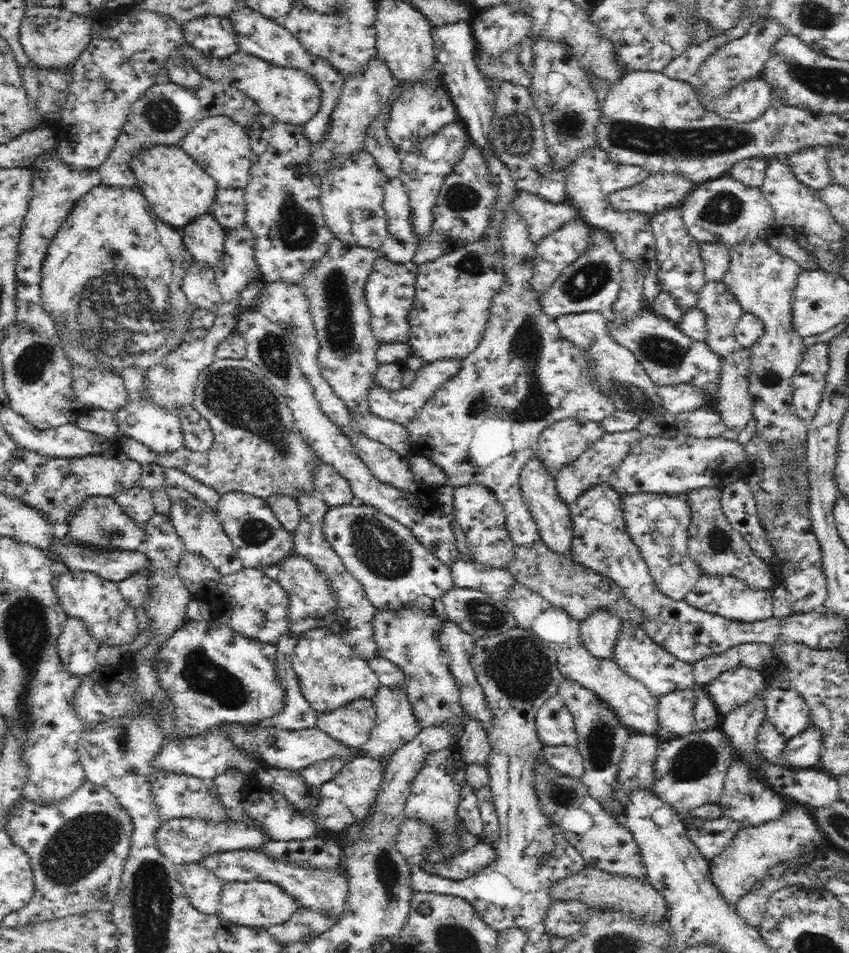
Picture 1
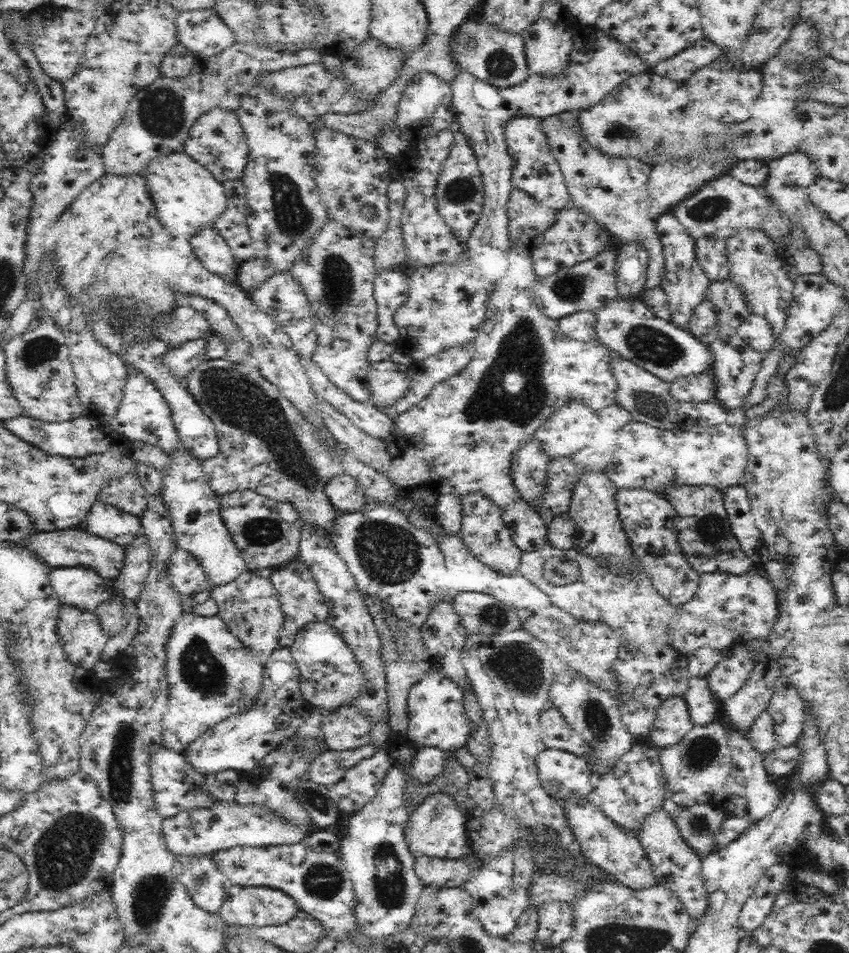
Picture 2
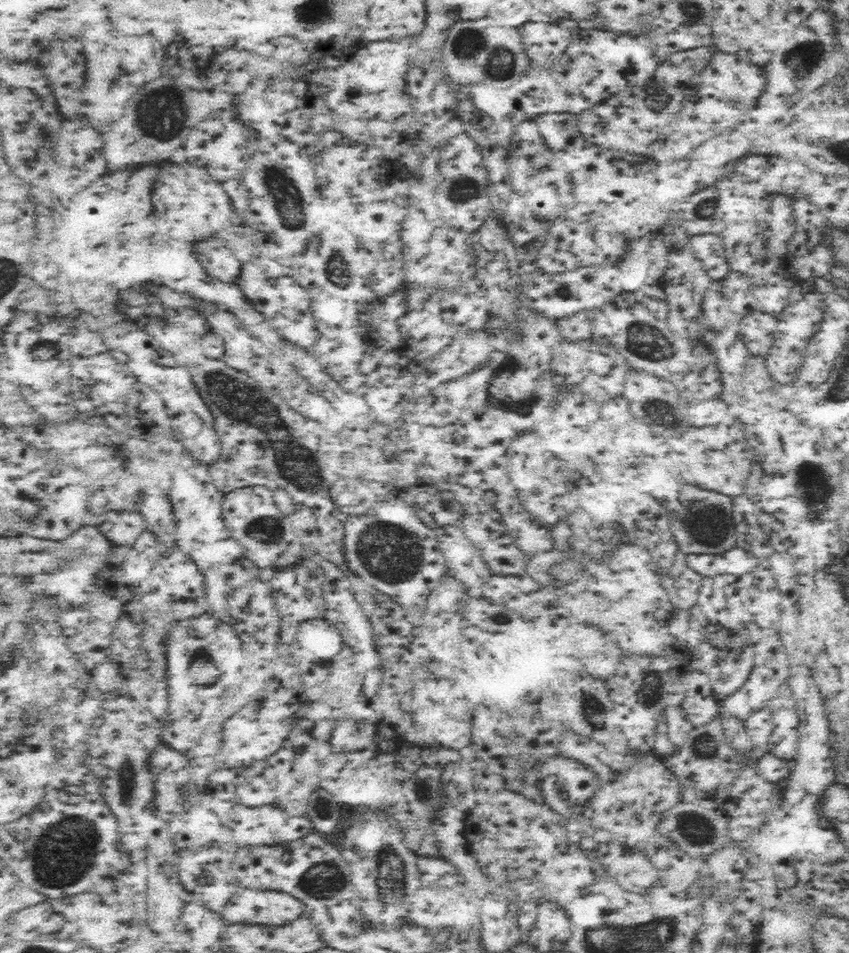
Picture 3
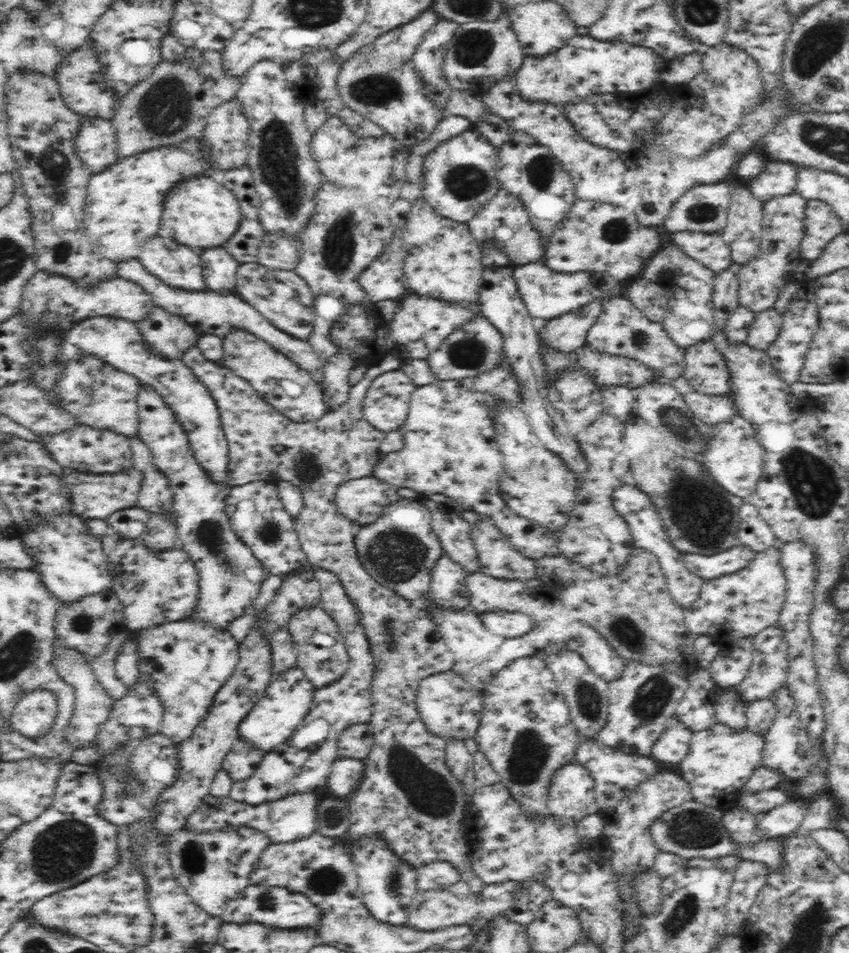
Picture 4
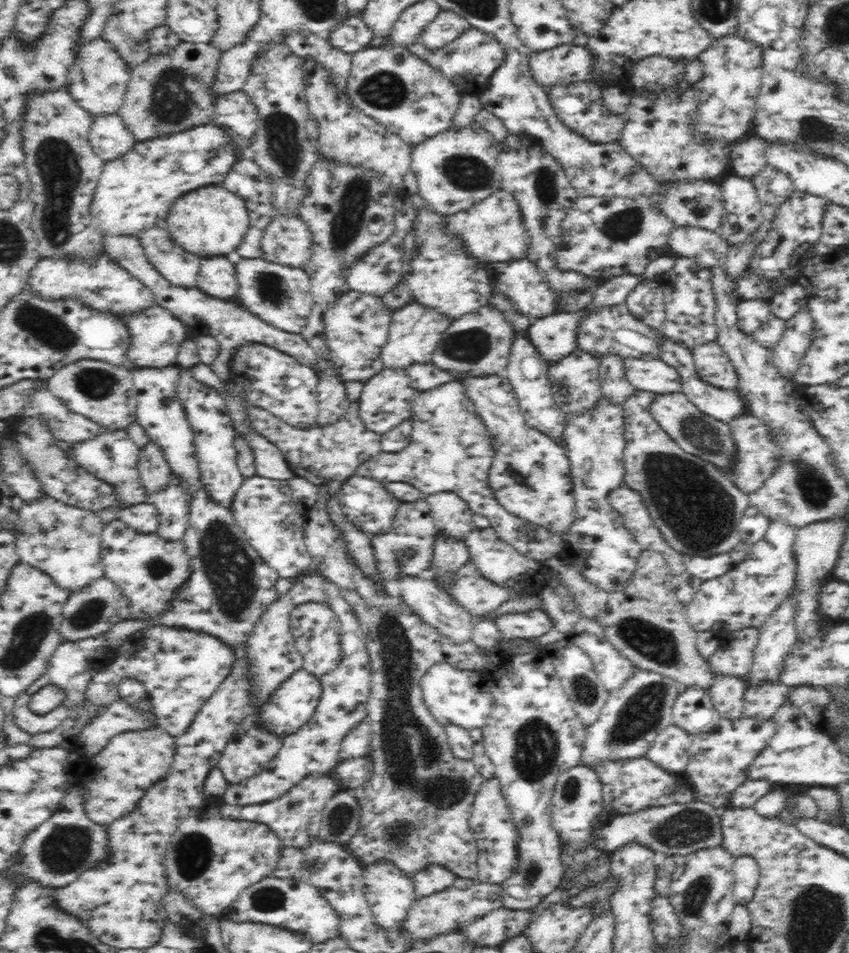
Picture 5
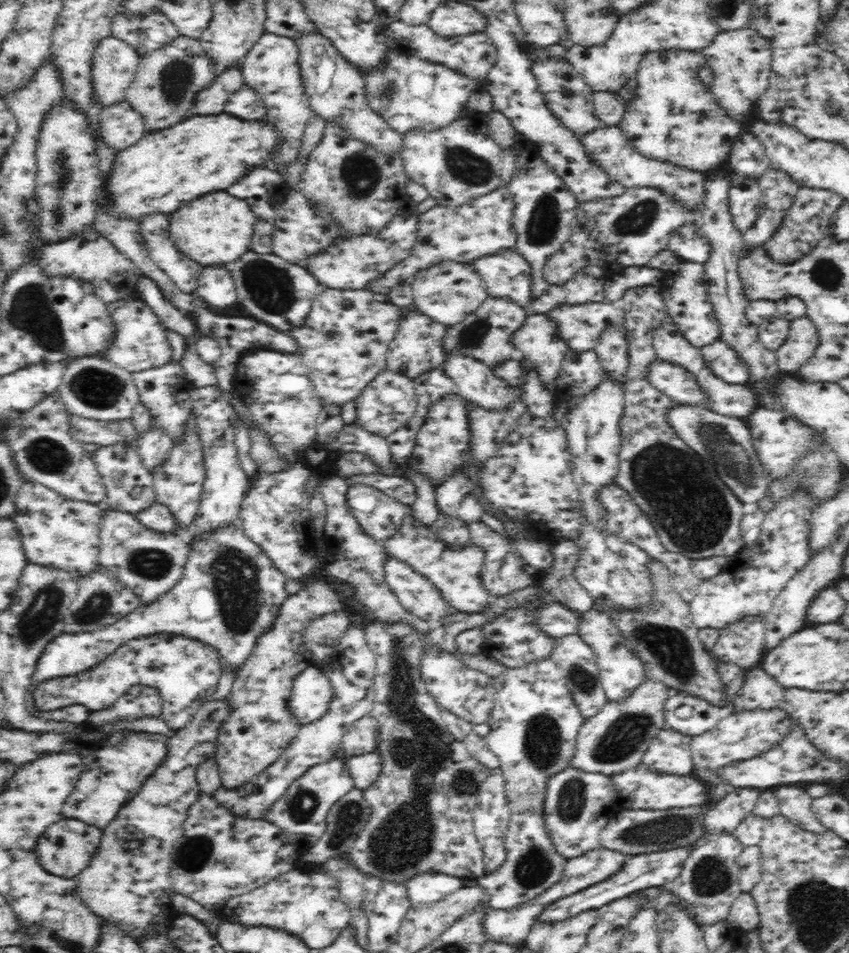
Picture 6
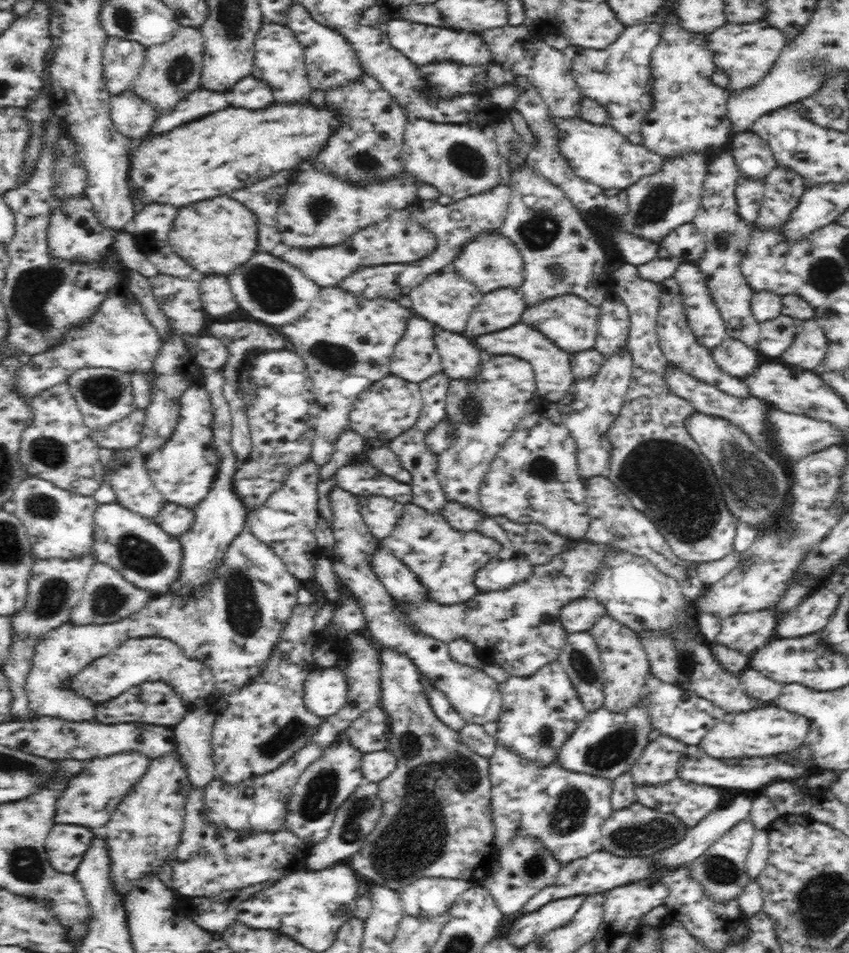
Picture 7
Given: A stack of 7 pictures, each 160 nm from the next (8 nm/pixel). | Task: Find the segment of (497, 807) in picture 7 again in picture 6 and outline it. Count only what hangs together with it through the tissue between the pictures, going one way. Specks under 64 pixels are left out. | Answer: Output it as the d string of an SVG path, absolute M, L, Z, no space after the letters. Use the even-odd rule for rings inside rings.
M569 766L546 780L547 790L542 808L544 825L556 851L564 858L582 856L600 847L599 833L610 818L613 790L610 777L595 772L578 772Z

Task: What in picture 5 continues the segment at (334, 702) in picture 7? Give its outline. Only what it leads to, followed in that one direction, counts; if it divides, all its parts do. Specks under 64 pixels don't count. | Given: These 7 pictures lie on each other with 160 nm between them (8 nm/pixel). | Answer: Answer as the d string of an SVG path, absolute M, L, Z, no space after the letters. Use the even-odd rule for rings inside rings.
M299 669L290 675L286 682L280 684L280 688L261 706L260 725L266 727L270 733L284 736L296 732L300 726L309 723L322 696L322 684L318 677Z

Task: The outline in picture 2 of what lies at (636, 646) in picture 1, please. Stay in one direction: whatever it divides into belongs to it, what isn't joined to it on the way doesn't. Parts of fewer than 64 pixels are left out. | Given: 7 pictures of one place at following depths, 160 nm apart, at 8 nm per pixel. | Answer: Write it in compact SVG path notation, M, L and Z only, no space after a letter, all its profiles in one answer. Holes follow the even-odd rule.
M667 646L664 654L624 653L616 658L611 668L615 684L611 685L610 693L618 711L619 724L624 727L625 736L629 736L633 744L650 743L657 708L666 700L685 695L691 678L688 658L686 652L677 651L672 646Z

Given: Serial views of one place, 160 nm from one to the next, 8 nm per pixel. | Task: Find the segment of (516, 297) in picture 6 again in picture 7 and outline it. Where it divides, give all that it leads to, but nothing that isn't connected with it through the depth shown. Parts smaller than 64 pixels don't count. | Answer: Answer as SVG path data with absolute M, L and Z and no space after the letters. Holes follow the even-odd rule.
M487 232L465 245L458 258L442 271L456 271L458 275L474 283L483 293L489 293L500 288L520 289L523 268L524 261L516 246L502 234Z

